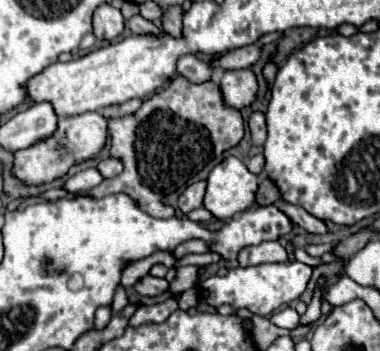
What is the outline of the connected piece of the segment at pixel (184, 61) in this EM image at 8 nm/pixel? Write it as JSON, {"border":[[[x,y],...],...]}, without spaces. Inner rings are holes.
{"border":[[[187,54],[187,56],[179,58],[177,72],[181,76],[185,76],[193,84],[203,84],[203,82],[213,80],[213,68],[207,62],[203,62],[197,56],[193,56],[193,54]]]}

